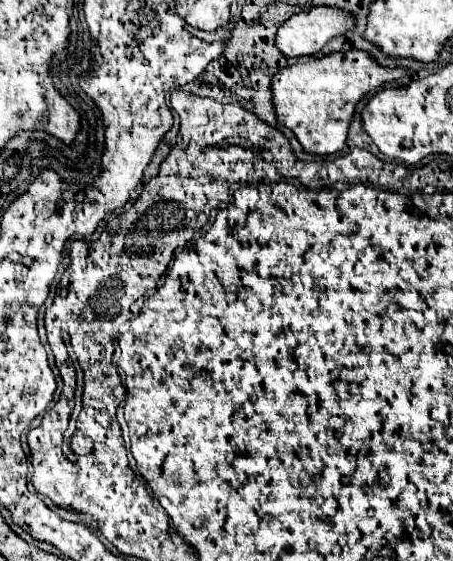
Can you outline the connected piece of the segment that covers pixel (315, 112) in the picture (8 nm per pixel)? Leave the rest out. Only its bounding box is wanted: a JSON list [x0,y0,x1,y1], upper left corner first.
[271,49,405,155]

